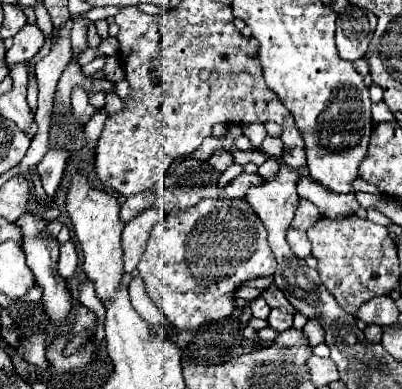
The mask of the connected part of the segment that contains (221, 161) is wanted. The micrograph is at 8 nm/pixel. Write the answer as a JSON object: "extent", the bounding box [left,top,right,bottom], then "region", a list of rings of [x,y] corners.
{"extent":[208,148,234,172],"region":[[[220,148],[220,150],[216,150],[210,158],[208,158],[208,164],[212,164],[218,172],[224,172],[230,164],[234,162],[234,158],[232,158],[232,154],[230,152],[226,152],[224,148]]]}

